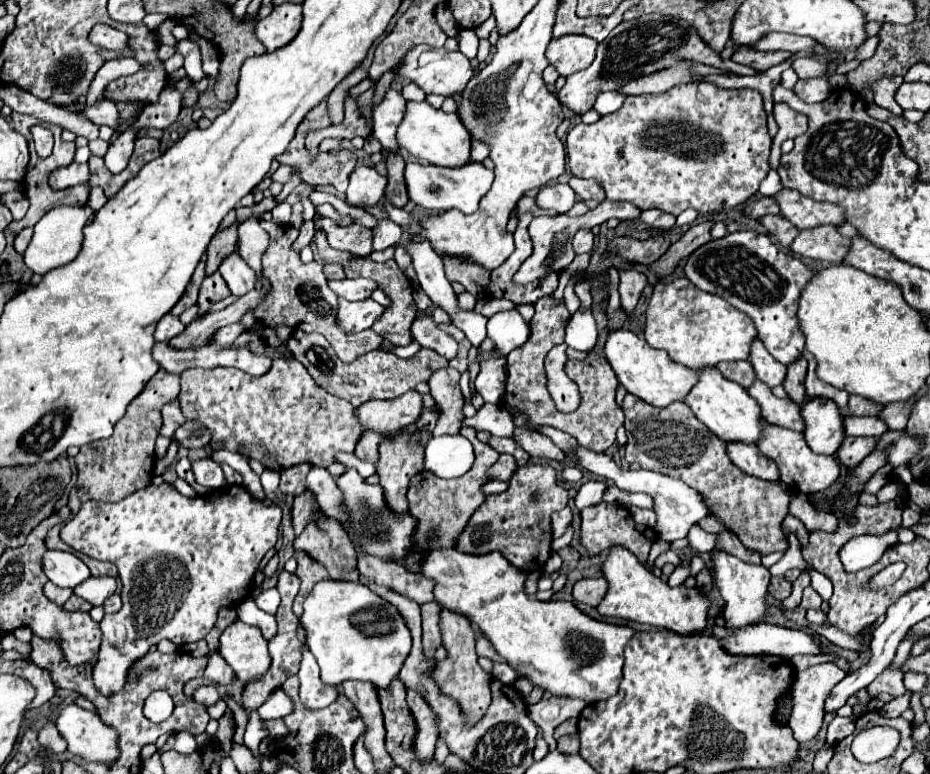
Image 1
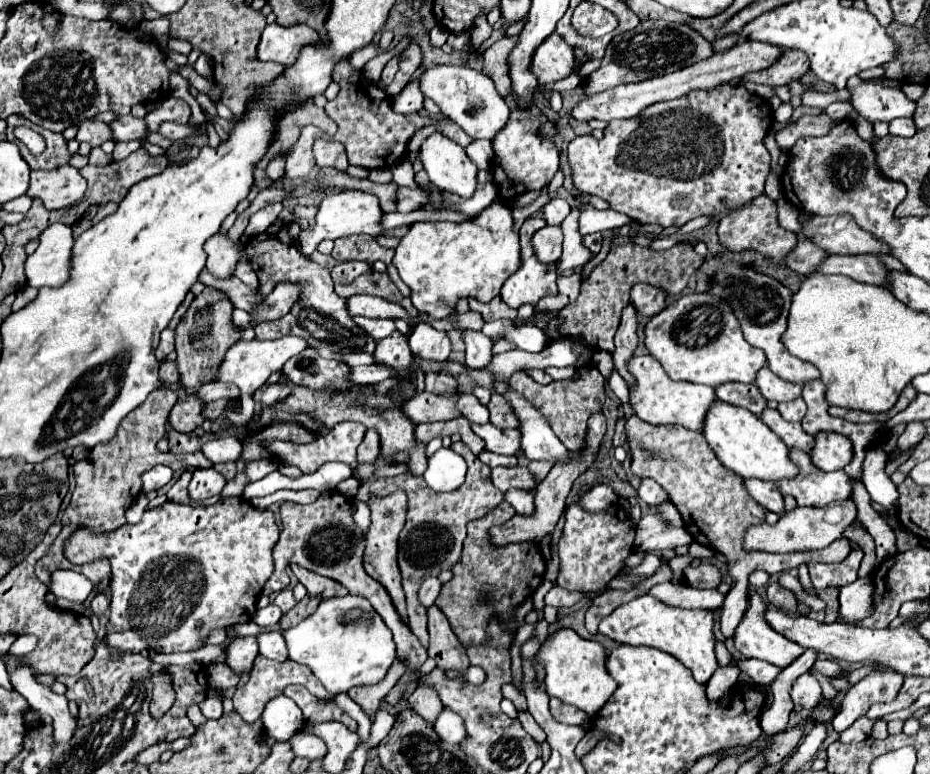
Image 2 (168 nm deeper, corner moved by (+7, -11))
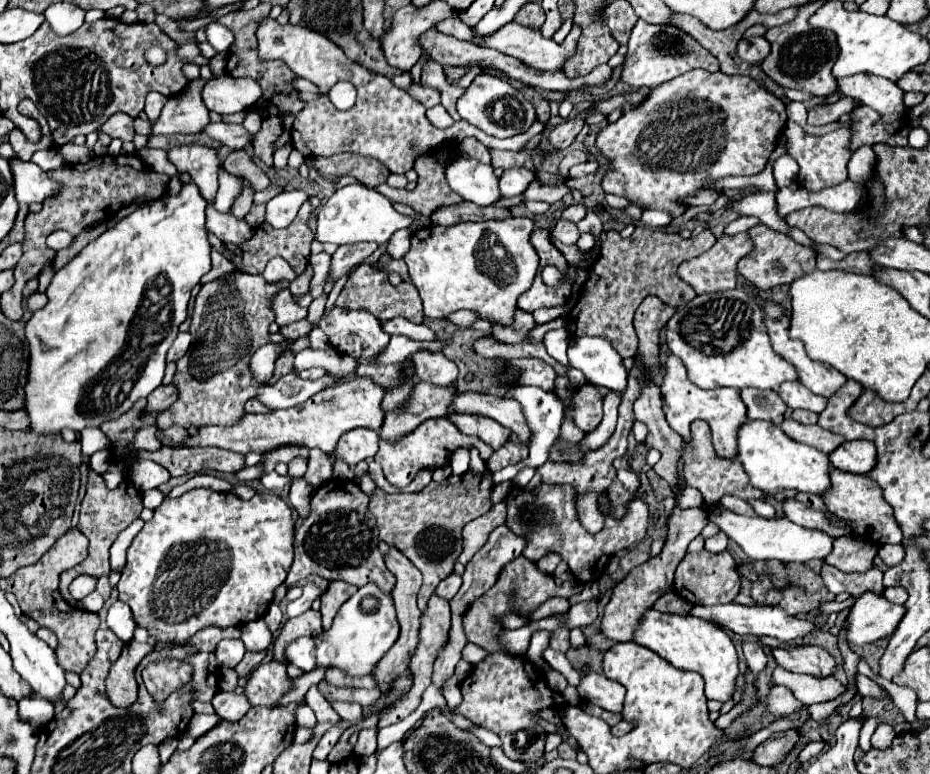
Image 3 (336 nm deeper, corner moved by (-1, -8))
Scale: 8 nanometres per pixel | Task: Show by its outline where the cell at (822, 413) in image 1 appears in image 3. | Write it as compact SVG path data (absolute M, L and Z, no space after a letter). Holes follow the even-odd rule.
M867 440L843 442L835 452L829 454L829 462L851 474L867 474L871 466L875 466L875 446Z

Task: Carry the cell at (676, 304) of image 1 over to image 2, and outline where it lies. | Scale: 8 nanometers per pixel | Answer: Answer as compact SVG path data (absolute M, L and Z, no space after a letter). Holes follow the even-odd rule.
M709 293L683 295L671 301L659 315L651 317L645 327L645 347L671 379L711 387L729 381L755 383L759 369L767 365L765 353L745 341L731 305Z

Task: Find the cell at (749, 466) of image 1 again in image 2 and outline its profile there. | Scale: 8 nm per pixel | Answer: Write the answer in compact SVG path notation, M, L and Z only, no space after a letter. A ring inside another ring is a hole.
M747 479L745 487L749 491L749 495L761 503L767 511L773 511L777 515L785 513L785 505L783 505L783 495L779 491L779 487L771 481L759 481L759 479Z

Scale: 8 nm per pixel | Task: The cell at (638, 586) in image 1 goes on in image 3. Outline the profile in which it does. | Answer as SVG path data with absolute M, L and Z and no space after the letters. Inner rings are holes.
M645 610L635 632L633 642L657 652L659 656L667 658L673 666L681 670L695 670L705 678L705 690L707 698L713 700L729 700L735 690L735 678L737 678L737 654L731 638L713 622L707 622L703 618L691 616L691 614L671 614L671 612L659 612L659 610Z

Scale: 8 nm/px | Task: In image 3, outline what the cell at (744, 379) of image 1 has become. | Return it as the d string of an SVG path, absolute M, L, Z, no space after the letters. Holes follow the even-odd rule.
M743 388L741 400L747 406L747 416L751 420L769 420L777 426L779 426L779 422L783 422L783 412L787 406L775 390Z

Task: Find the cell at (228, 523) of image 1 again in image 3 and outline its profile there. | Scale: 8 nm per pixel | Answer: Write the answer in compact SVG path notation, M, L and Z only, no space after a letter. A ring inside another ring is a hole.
M195 488L195 490L185 492L179 498L165 496L163 504L155 510L155 516L149 522L145 522L141 532L133 538L131 546L127 548L127 566L121 572L121 580L117 584L117 590L119 590L119 600L133 606L131 612L133 612L135 624L143 626L149 632L149 636L153 636L157 640L163 640L163 642L183 644L207 624L225 628L225 626L243 626L251 620L261 618L267 612L267 606L273 600L273 590L279 584L283 584L291 562L293 562L293 518L291 518L291 508L277 494L259 492L251 500L241 500L233 492L221 494L221 492L213 492L213 490L205 490L205 488Z

